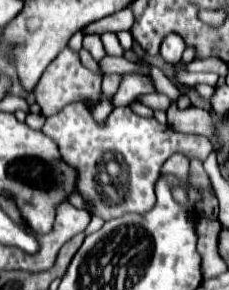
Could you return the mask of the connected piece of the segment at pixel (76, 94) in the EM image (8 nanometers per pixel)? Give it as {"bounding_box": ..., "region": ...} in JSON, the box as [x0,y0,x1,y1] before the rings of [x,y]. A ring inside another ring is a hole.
{"bounding_box":[34,45,114,125],"region":[[[66,45],[66,47],[60,51],[60,55],[50,63],[50,67],[42,73],[42,79],[38,81],[38,87],[34,89],[36,103],[42,107],[42,115],[44,115],[44,117],[52,117],[52,115],[56,115],[62,107],[66,107],[68,103],[80,101],[80,103],[84,103],[84,105],[90,109],[94,121],[96,121],[98,125],[104,125],[106,119],[108,119],[108,115],[110,115],[112,109],[114,109],[114,103],[112,103],[112,97],[106,97],[106,95],[102,93],[102,79],[104,79],[102,73],[94,73],[94,71],[86,69],[86,67],[82,65],[78,53]]]}

